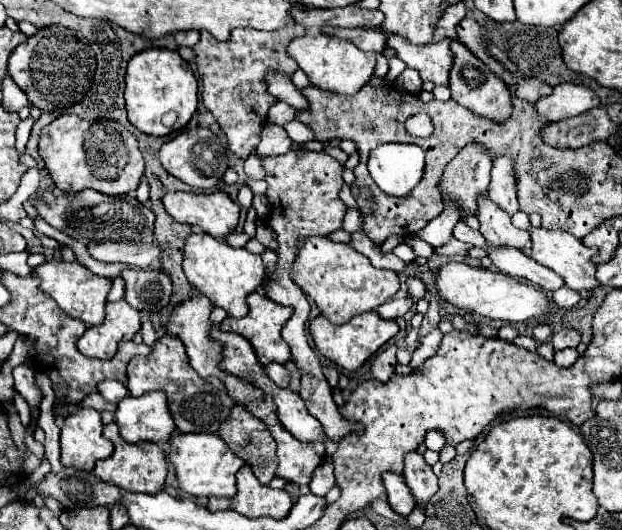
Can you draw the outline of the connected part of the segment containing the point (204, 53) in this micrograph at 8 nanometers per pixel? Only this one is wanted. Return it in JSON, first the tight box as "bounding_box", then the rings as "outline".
{"bounding_box":[194,23,304,159],"outline":[[[290,23],[288,27],[276,29],[272,33],[268,31],[256,31],[256,29],[234,29],[232,31],[232,39],[228,43],[222,43],[218,39],[214,39],[208,31],[202,31],[202,37],[198,41],[198,45],[194,45],[194,61],[202,79],[202,103],[204,107],[214,115],[216,125],[220,127],[220,131],[226,135],[228,139],[228,149],[240,157],[246,159],[248,155],[254,153],[254,149],[260,143],[260,131],[262,127],[268,123],[268,109],[276,103],[276,97],[268,93],[266,87],[266,73],[268,71],[276,71],[276,73],[284,73],[288,77],[292,77],[298,69],[296,61],[292,57],[286,55],[286,47],[292,39],[302,37],[304,35],[304,27],[300,23]]]}

